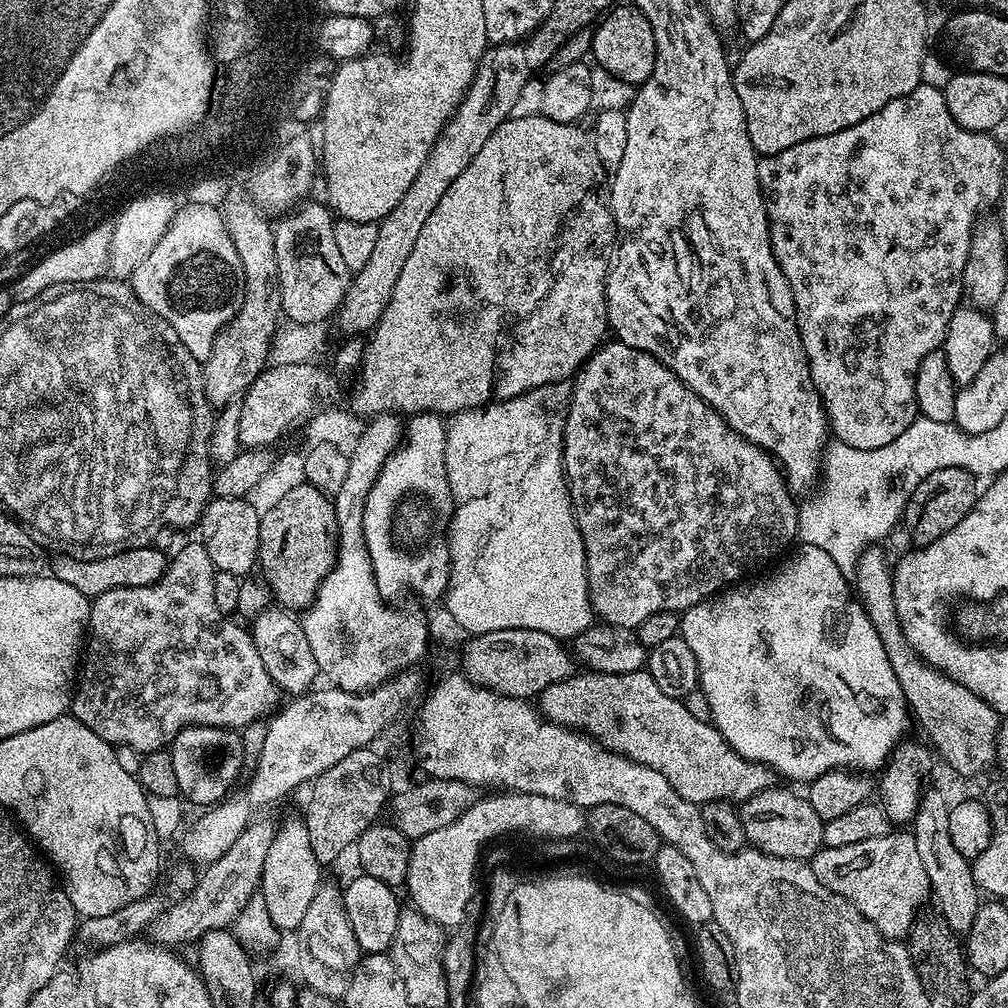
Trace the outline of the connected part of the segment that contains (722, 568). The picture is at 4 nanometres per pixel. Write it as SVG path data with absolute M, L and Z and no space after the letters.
M619 342L601 343L600 347L584 361L582 367L577 371L574 377L576 385L572 388L572 401L568 404L568 417L562 420L562 443L564 446L564 475L568 482L568 493L572 496L572 511L576 513L576 521L578 522L578 530L582 534L582 542L586 550L586 566L588 567L588 593L592 599L593 613L603 623L613 628L631 628L636 629L639 624L646 622L646 618L650 618L650 614L658 614L659 612L675 612L683 613L684 609L692 608L696 604L701 604L703 600L707 600L719 593L721 590L727 589L729 586L735 585L736 580L743 572L748 572L751 568L756 568L759 564L764 564L767 560L772 560L788 543L798 536L798 504L795 504L793 493L788 491L788 482L784 479L784 473L779 464L772 459L768 453L759 448L757 444L750 443L746 438L739 436L720 413L710 407L698 394L694 394L694 390L687 388L675 374L660 360L656 360L650 354L634 350L634 346L626 346Z

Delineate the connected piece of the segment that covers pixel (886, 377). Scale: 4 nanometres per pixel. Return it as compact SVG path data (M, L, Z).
M921 82L914 90L910 90L910 94L906 94L902 98L894 98L886 106L882 106L882 110L870 114L870 118L866 118L846 130L838 130L834 134L826 134L818 138L803 140L786 150L782 150L778 154L766 156L760 160L758 178L760 179L760 189L766 193L768 225L770 226L770 234L772 235L772 249L774 250L774 256L778 262L778 266L782 270L782 274L786 274L786 282L790 282L790 290L794 294L796 321L798 322L800 337L802 338L802 346L806 350L806 358L810 366L812 381L820 395L820 403L824 406L824 412L830 421L831 433L839 443L846 446L854 446L858 450L878 450L878 446L886 446L890 442L894 442L894 438L898 438L898 434L902 434L902 430L906 430L906 426L910 426L918 418L918 409L916 406L916 375L918 374L918 366L922 362L922 358L926 358L926 354L937 351L943 345L944 335L948 329L950 318L954 314L954 310L961 307L962 293L964 292L964 267L970 254L972 233L978 224L976 211L979 210L980 199L984 196L984 184L994 183L996 175L1000 172L1000 148L996 145L994 137L995 135L986 132L971 132L962 126L958 126L958 122L954 122L954 118L946 106L946 98L943 91L937 85L935 88L934 85L928 84L928 82Z

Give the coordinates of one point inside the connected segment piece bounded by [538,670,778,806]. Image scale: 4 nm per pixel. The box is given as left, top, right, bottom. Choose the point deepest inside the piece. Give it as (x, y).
(627, 713)

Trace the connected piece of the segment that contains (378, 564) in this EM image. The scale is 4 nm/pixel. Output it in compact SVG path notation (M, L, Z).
M417 412L403 425L402 439L388 461L382 466L378 478L368 491L362 530L366 540L368 558L381 597L396 596L399 592L417 592L424 600L436 600L448 591L448 522L452 519L452 491L444 462L445 421L434 412Z

